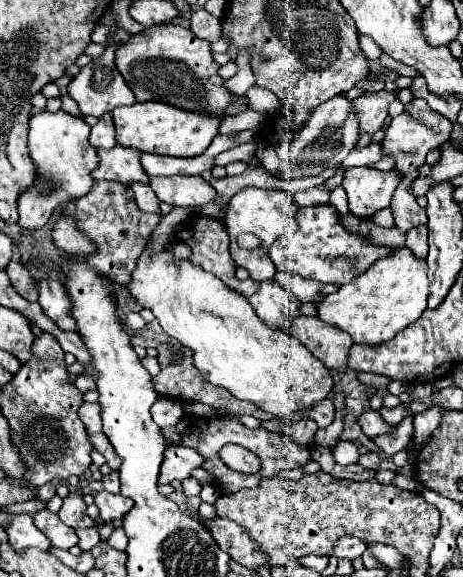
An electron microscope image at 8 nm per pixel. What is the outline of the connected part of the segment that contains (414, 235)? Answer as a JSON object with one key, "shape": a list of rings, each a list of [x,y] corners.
{"shape":[[[427,226],[409,230],[405,246],[407,246],[417,258],[425,260],[425,258],[427,258],[427,252],[429,252],[429,246],[427,246]]]}

